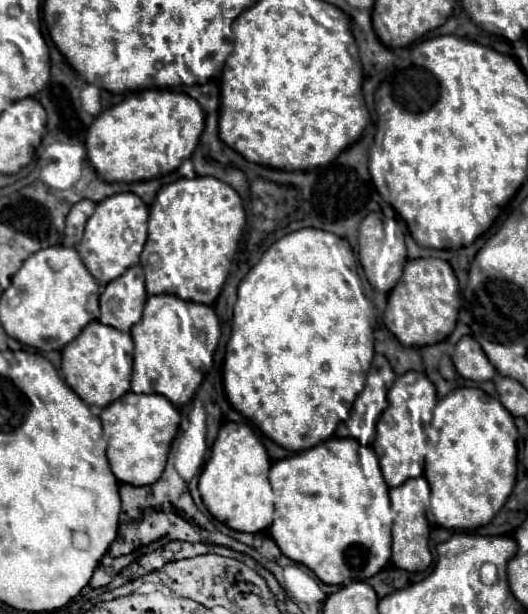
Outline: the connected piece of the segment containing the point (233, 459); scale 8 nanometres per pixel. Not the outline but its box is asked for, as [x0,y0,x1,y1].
[198,422,274,534]

